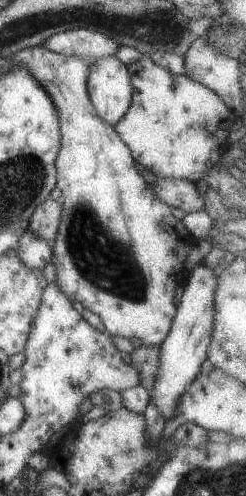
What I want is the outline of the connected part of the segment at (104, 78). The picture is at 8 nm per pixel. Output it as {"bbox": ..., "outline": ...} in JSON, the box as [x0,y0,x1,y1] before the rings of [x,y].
{"bbox":[86,56,132,126],"outline":[[[114,56],[90,62],[86,89],[95,114],[114,126],[128,111],[132,88],[127,66]]]}

